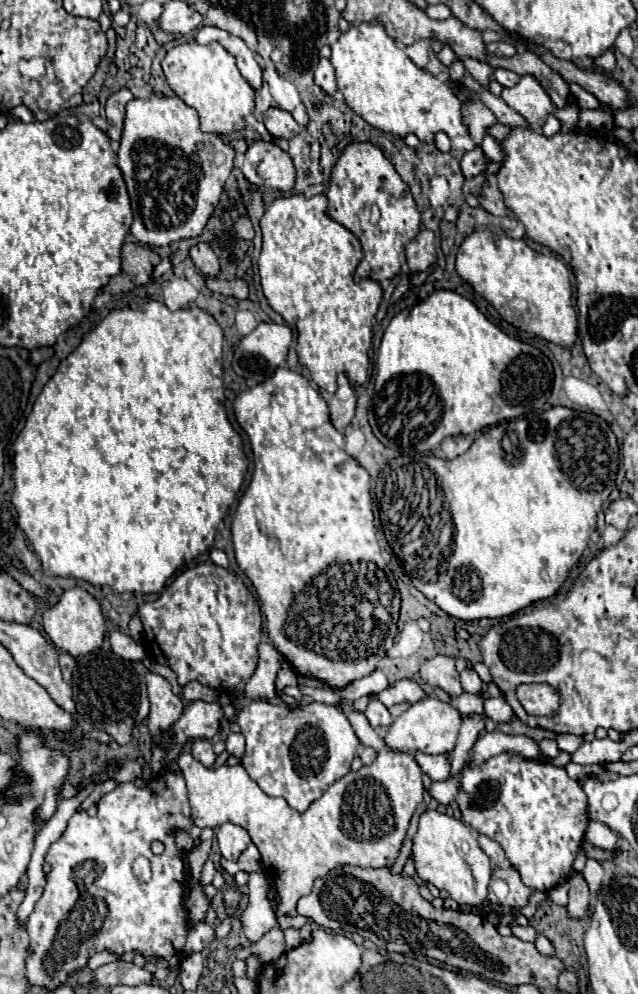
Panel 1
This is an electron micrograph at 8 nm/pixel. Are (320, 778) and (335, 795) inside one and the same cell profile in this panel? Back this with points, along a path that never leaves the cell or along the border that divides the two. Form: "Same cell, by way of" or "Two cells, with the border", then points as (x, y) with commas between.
Two cells, with the border (297, 812), (306, 812), (310, 804), (321, 798), (322, 794), (334, 782), (341, 780), (351, 771)

